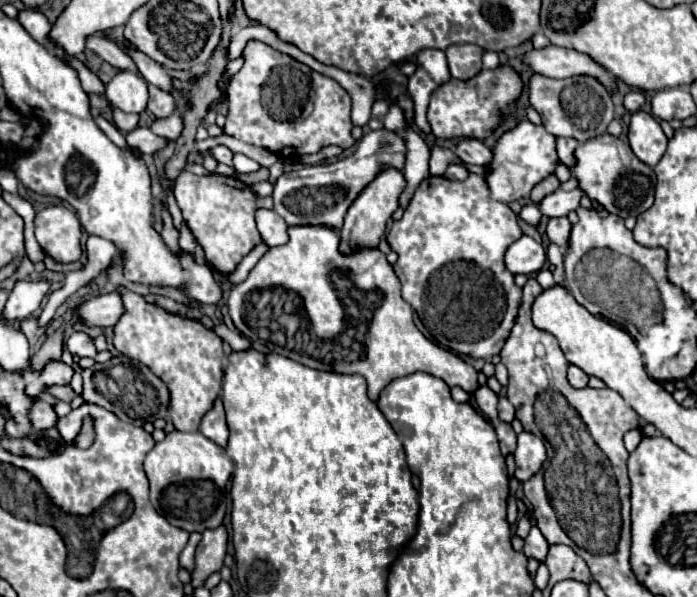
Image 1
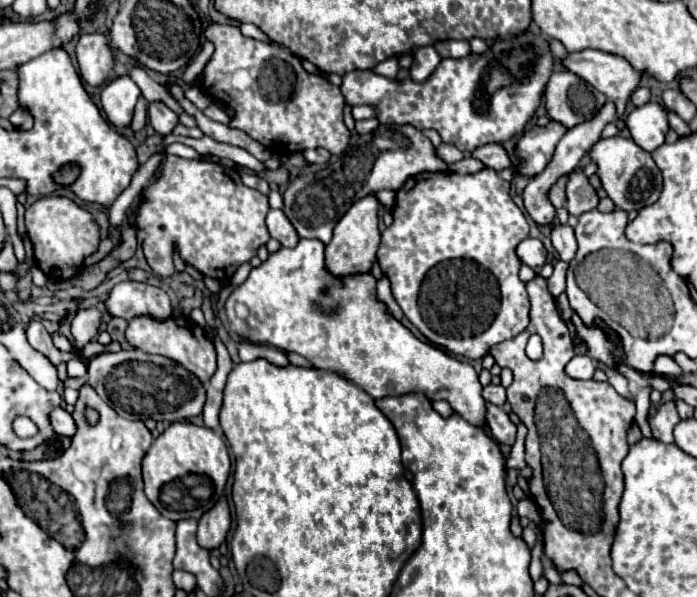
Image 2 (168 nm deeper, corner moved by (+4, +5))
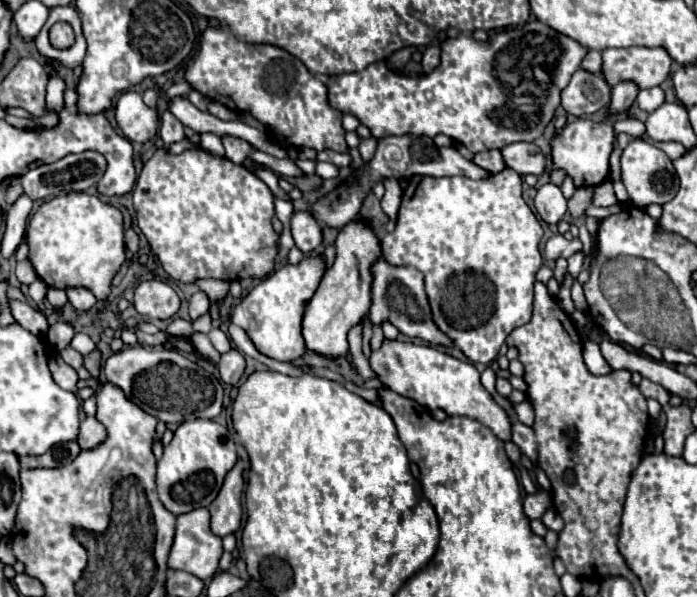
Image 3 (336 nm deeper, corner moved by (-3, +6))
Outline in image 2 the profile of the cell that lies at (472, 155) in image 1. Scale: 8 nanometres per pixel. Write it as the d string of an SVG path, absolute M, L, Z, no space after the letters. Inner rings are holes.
M483 145L473 151L473 157L477 157L479 161L483 161L485 165L489 165L495 171L511 167L511 157L503 149L503 145Z

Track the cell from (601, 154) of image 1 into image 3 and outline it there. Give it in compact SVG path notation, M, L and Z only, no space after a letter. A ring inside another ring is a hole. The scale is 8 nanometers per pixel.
M644 138L630 140L630 144L620 154L620 166L622 166L620 176L628 190L628 202L638 208L644 208L648 204L662 206L662 204L670 202L678 192L678 176L674 172L672 160L660 148L656 148L652 142L644 140Z

